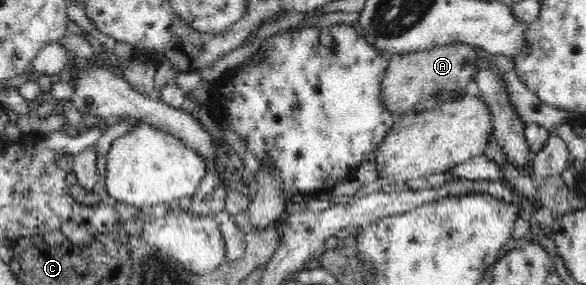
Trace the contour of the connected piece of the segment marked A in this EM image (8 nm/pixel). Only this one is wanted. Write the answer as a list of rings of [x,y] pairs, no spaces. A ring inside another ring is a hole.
[[[453,42],[447,46],[431,46],[421,52],[394,54],[388,57],[386,73],[380,84],[382,105],[396,117],[413,110],[417,102],[424,100],[429,104],[433,98],[443,93],[450,95],[464,89],[471,80],[474,80],[478,58],[473,45],[463,42]]]

